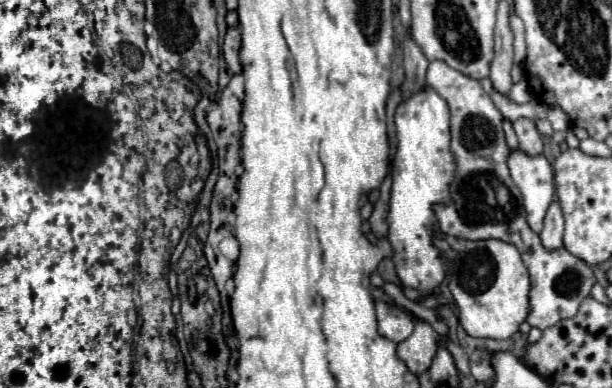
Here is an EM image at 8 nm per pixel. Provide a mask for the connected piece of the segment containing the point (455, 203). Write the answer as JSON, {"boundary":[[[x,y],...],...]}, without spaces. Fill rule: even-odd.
{"boundary":[[[432,61],[426,73],[426,85],[438,91],[450,107],[450,129],[452,129],[452,153],[458,163],[456,179],[450,185],[452,203],[450,205],[438,205],[434,207],[438,223],[442,233],[454,235],[460,239],[500,239],[506,243],[514,243],[522,255],[524,265],[530,271],[530,315],[528,323],[538,329],[554,327],[554,323],[562,319],[572,319],[578,313],[578,307],[586,297],[590,297],[592,287],[596,285],[594,269],[570,255],[564,247],[548,251],[540,235],[530,231],[530,225],[526,223],[526,213],[522,207],[522,195],[512,181],[506,157],[510,153],[504,133],[502,133],[502,115],[492,103],[492,99],[480,89],[480,85],[474,85],[474,79],[462,75],[460,71],[454,71],[442,61]],[[496,177],[508,191],[510,201],[506,205],[500,205],[494,191],[494,181],[488,181]]]}

